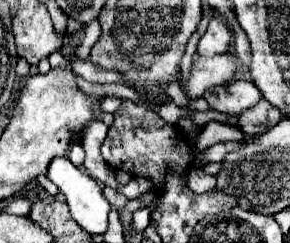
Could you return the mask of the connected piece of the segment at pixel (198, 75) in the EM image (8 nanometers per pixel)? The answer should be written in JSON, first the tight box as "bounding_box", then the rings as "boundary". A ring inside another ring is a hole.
{"bounding_box":[180,53,238,99],"boundary":[[[230,53],[212,57],[212,59],[194,57],[190,81],[188,81],[188,83],[180,81],[180,83],[182,83],[182,87],[188,91],[188,97],[198,99],[198,97],[202,97],[202,93],[204,93],[206,89],[210,89],[210,87],[232,83],[234,77],[236,77],[236,71],[238,71],[236,57],[230,55]]]}

